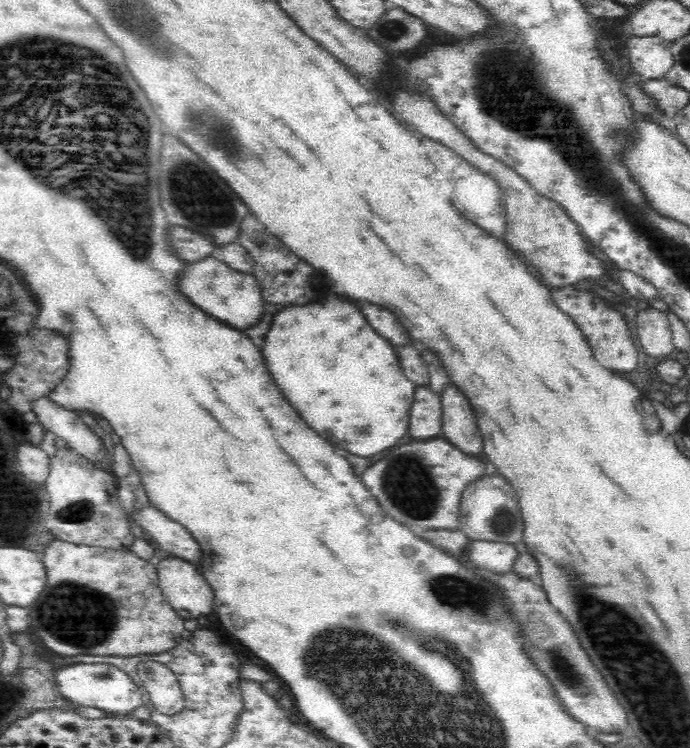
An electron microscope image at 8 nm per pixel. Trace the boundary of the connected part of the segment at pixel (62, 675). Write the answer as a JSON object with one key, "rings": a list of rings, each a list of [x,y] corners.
{"rings":[[[72,664],[58,669],[56,686],[63,699],[69,703],[78,703],[83,707],[97,708],[108,713],[108,717],[120,717],[132,714],[132,711],[143,706],[143,697],[138,686],[130,676],[111,664]]]}

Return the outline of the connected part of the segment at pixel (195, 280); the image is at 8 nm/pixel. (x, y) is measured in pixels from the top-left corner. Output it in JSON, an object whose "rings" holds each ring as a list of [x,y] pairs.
{"rings":[[[216,256],[206,257],[186,266],[177,276],[176,287],[196,307],[222,320],[224,324],[228,322],[234,328],[248,328],[256,324],[264,314],[261,286],[256,277],[251,272],[233,270]]]}

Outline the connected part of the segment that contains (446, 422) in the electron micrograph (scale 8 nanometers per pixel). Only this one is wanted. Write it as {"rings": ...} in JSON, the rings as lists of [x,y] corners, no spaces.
{"rings":[[[449,384],[441,395],[442,431],[440,436],[450,440],[450,444],[470,454],[482,452],[482,434],[476,424],[476,416],[470,410],[466,396],[460,388]]]}

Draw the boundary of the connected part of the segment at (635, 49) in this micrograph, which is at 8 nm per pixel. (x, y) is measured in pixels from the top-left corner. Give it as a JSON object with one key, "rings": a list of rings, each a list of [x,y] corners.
{"rings":[[[657,36],[632,37],[625,42],[632,68],[643,80],[662,79],[674,66],[670,43]]]}

